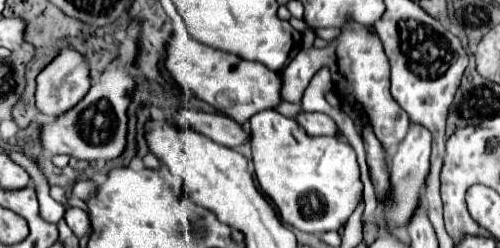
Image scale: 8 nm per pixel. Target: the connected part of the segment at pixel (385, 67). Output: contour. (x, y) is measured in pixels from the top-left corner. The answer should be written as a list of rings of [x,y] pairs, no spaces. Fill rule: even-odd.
[[[350,21],[340,27],[340,35],[334,37],[326,49],[300,51],[294,57],[294,61],[280,73],[282,75],[282,89],[280,89],[282,99],[290,101],[290,103],[300,103],[306,85],[314,77],[314,73],[320,71],[322,67],[330,69],[334,91],[340,97],[340,105],[342,105],[344,113],[354,121],[356,129],[358,131],[362,129],[362,121],[360,121],[358,113],[354,113],[354,105],[360,107],[362,113],[366,113],[368,123],[370,123],[376,139],[382,143],[384,151],[394,149],[394,145],[404,139],[410,119],[408,119],[406,111],[390,95],[390,63],[388,63],[388,57],[382,49],[378,35],[372,33],[368,25]]]

